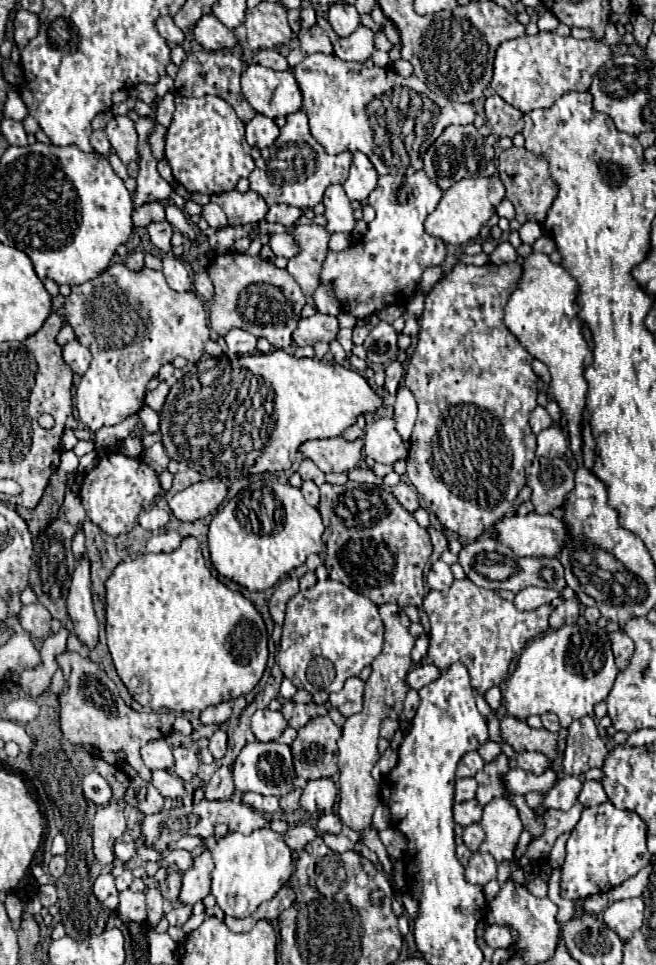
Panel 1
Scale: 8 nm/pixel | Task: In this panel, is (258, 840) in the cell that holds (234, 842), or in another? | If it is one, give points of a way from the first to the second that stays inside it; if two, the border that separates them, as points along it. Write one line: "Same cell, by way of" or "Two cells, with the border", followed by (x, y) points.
Same cell, by way of (246, 844)

